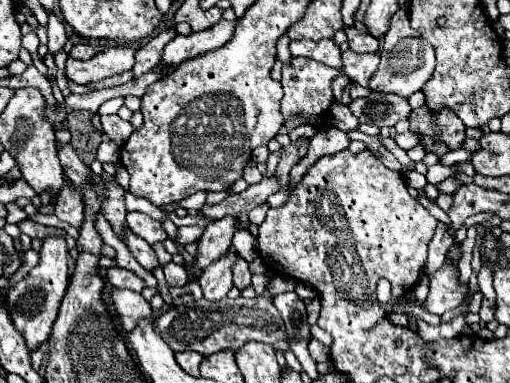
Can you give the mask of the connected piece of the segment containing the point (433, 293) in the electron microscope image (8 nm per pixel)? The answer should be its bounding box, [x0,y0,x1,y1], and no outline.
[424,247,468,315]

